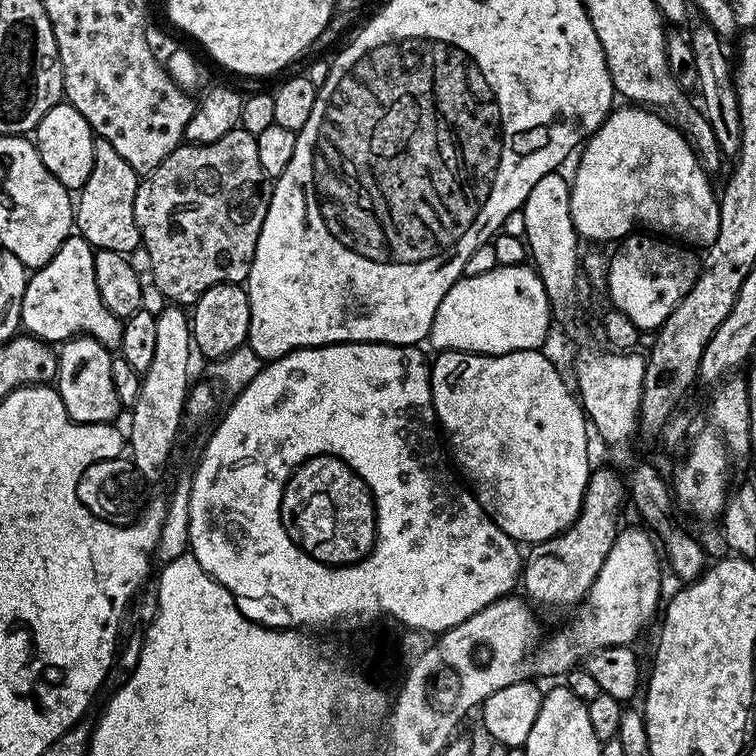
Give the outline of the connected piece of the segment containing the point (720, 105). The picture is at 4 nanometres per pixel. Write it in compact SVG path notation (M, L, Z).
M698 22L690 31L694 62L697 63L698 92L702 94L702 110L714 128L721 152L726 158L734 158L740 151L740 111L738 110L735 77L731 61L724 54L725 41L705 22Z

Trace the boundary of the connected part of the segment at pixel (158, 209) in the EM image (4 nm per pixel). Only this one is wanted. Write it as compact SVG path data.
M241 127L230 130L230 134L222 134L222 138L218 138L218 142L213 144L181 143L180 147L175 148L170 154L170 158L166 158L166 162L162 162L162 166L158 166L149 176L141 179L138 194L134 194L134 218L138 222L143 251L148 251L148 260L152 263L152 280L156 283L157 290L165 296L165 301L171 302L173 305L191 306L195 304L201 294L210 290L210 286L243 285L247 281L258 246L258 234L262 230L262 222L266 218L266 210L272 197L272 190L270 177L262 170L262 162L258 158L256 137Z

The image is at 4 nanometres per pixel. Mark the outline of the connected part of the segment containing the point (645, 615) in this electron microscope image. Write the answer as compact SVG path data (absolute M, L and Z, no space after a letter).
M643 527L640 528L617 531L614 546L610 546L610 554L606 554L606 562L602 562L602 570L598 570L598 578L575 609L572 632L568 628L560 628L545 642L544 653L540 656L542 675L567 674L577 667L581 658L600 648L616 649L631 645L632 639L651 622L656 607L658 612L661 607L662 556L657 541Z

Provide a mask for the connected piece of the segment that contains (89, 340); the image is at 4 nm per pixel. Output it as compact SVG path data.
M71 336L59 345L54 387L70 419L82 424L110 424L117 419L122 405L114 382L113 359L109 348L92 336Z

